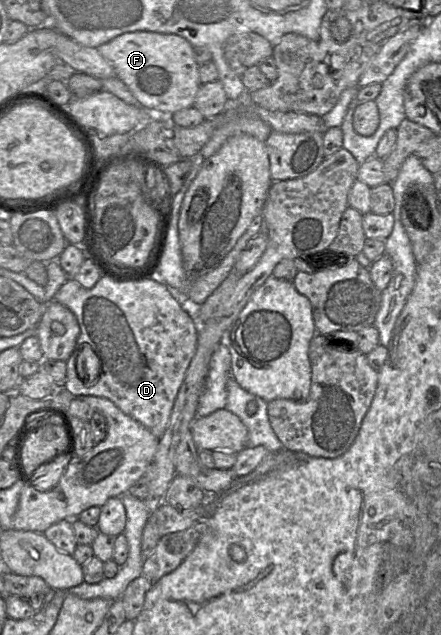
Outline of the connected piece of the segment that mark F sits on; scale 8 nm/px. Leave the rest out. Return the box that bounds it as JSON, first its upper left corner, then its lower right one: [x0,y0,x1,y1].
[97,31,202,115]

